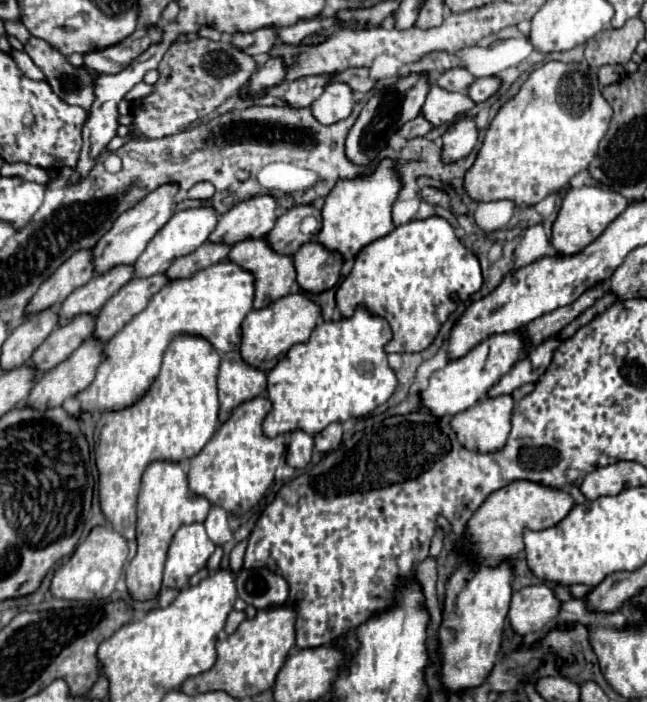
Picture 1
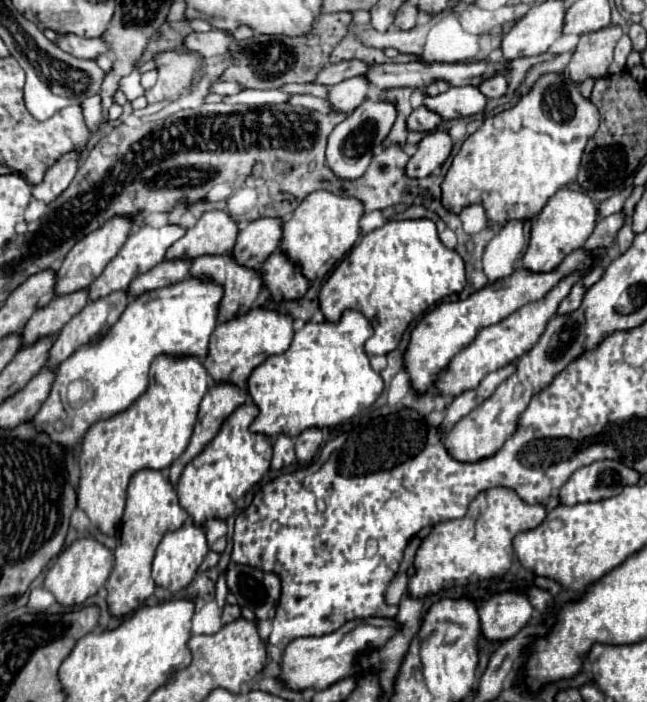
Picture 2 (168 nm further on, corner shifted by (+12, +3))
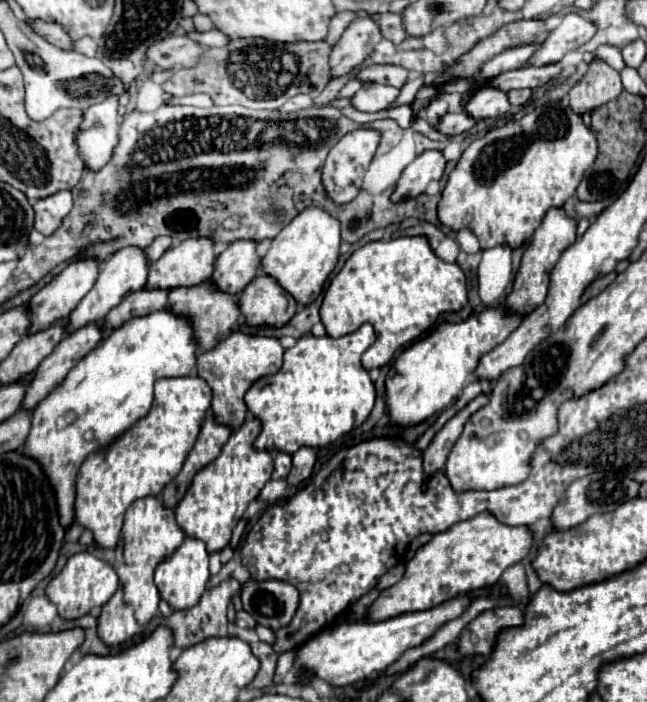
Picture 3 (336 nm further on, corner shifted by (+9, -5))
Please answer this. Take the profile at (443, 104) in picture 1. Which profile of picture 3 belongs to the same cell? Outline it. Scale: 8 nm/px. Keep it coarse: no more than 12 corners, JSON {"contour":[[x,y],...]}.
{"contour":[[487,88],[461,102],[471,118],[495,118],[511,108],[505,92]]}

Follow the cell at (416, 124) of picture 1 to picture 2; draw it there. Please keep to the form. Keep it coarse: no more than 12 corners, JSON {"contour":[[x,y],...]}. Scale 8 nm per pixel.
{"contour":[[426,106],[416,108],[408,118],[408,128],[432,132],[444,120]]}

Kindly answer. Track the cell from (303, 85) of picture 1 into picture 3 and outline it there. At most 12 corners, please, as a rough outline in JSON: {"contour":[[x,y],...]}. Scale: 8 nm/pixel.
{"contour":[[367,66],[357,80],[401,88],[407,70],[401,66]]}

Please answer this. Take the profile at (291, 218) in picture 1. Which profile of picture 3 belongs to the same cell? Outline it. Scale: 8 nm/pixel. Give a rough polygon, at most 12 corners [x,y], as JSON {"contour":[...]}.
{"contour":[[255,240],[231,242],[213,282],[241,294],[261,268]]}

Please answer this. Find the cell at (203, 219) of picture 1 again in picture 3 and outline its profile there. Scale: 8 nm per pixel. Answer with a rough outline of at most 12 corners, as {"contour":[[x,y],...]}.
{"contour":[[127,246],[103,262],[95,286],[69,314],[69,332],[101,322],[145,288],[149,260]]}

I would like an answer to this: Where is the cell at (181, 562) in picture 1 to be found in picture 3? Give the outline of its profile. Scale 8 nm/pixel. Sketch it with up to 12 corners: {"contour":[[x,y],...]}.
{"contour":[[189,536],[155,570],[173,610],[195,606],[209,552]]}

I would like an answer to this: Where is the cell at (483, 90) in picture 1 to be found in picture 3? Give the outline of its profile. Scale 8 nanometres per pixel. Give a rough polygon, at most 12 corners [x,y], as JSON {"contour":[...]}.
{"contour":[[531,90],[507,92],[511,106],[529,102]]}

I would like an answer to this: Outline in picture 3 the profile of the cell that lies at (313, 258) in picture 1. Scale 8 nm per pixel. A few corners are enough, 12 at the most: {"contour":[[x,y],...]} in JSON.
{"contour":[[261,272],[241,292],[249,326],[283,326],[297,300]]}

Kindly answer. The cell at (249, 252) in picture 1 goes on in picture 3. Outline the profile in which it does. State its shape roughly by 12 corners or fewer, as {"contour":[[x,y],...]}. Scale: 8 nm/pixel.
{"contour":[[209,278],[171,290],[169,308],[189,316],[201,348],[239,322],[239,300]]}

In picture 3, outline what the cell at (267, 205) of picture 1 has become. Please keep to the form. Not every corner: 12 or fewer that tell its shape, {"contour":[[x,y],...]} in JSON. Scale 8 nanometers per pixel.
{"contour":[[215,240],[169,248],[145,288],[195,286],[215,270]]}

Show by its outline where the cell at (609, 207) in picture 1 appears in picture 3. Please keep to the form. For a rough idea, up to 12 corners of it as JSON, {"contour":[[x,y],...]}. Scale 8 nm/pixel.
{"contour":[[551,208],[521,258],[509,310],[529,314],[577,240],[577,220]]}

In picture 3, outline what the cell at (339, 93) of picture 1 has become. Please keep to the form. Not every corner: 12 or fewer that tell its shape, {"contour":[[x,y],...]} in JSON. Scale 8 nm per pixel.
{"contour":[[363,84],[351,98],[351,106],[361,112],[385,110],[399,90]]}

